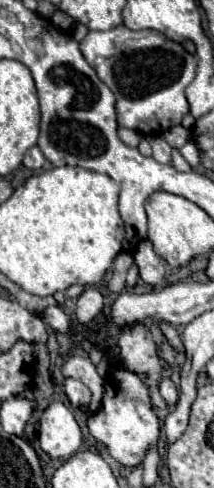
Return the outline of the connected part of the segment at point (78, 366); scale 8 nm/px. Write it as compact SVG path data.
M79 355L67 357L61 365L61 375L83 381L93 393L93 399L89 403L89 411L93 413L99 409L99 403L103 397L103 377L97 373L95 365L87 357L79 357Z

